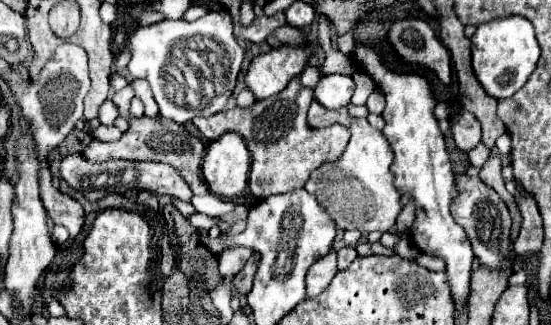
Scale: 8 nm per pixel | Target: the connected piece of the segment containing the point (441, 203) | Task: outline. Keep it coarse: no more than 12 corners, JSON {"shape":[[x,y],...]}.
{"shape":[[372,48],[352,60],[386,96],[396,186],[418,206],[410,234],[446,260],[456,306],[474,252],[454,222],[454,172],[424,76]]}

